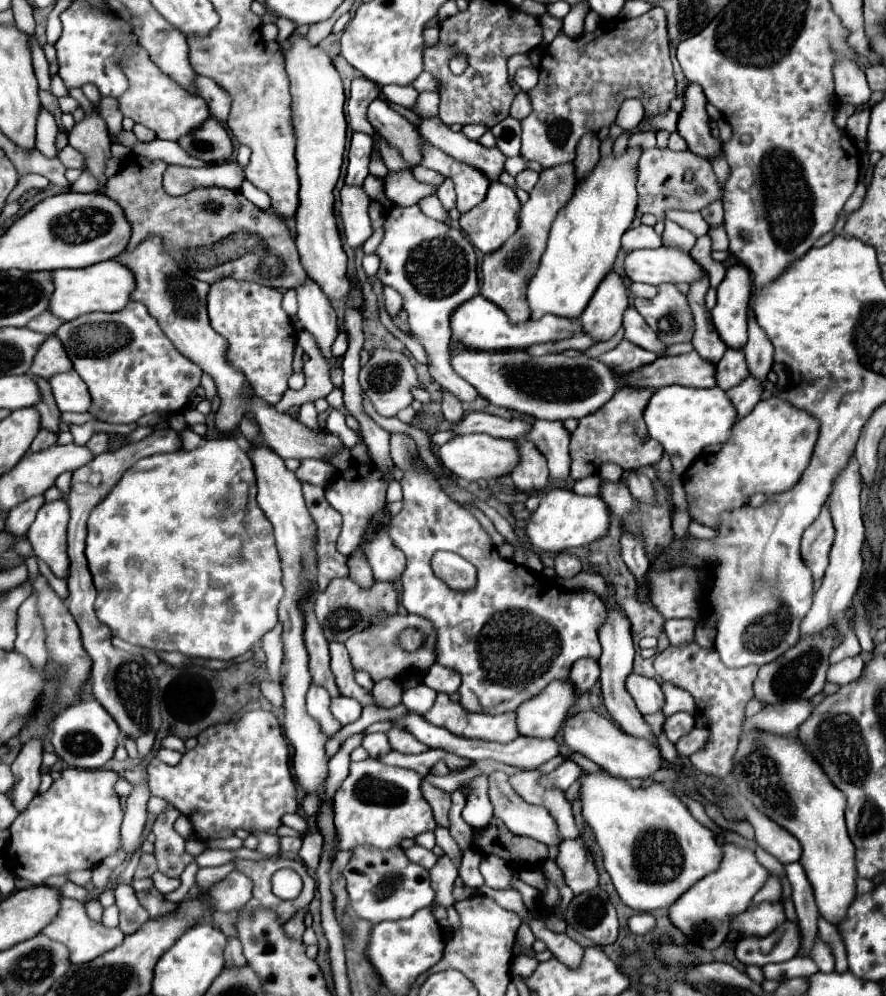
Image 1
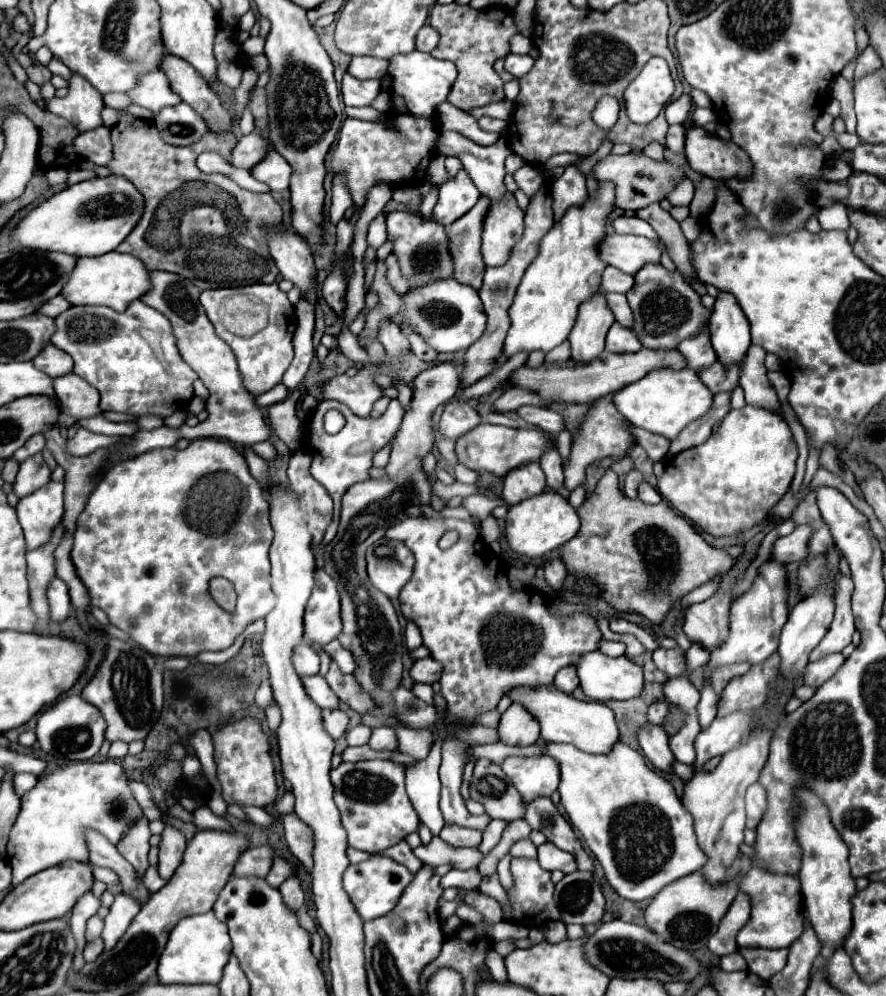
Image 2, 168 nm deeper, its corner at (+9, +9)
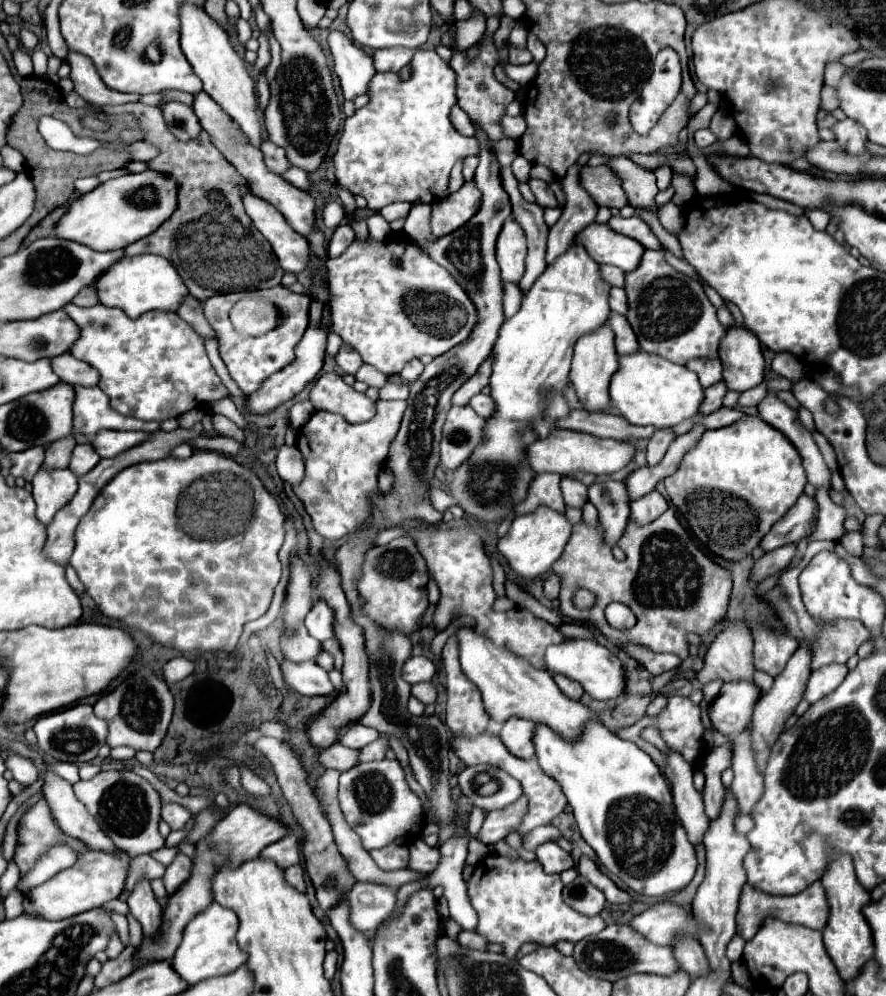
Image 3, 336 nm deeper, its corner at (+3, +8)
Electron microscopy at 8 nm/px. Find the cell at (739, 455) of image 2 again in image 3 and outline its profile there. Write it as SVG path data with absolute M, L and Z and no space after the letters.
M744 415L728 427L706 431L698 445L682 459L676 473L664 479L664 485L672 503L678 507L692 533L704 543L704 547L728 561L740 561L758 547L770 527L804 493L806 473L796 447L788 443L778 429L764 423L758 415Z

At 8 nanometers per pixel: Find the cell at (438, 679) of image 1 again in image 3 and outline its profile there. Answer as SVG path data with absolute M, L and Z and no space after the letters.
M410 657L402 669L402 677L408 683L420 683L420 681L432 681L436 675L436 665L426 657Z

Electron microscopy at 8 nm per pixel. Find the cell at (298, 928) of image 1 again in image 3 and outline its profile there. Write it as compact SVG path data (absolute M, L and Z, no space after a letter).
M292 865L284 871L284 877L288 881L288 885L292 885L296 891L304 893L306 891L306 885L304 885L304 871L300 865Z

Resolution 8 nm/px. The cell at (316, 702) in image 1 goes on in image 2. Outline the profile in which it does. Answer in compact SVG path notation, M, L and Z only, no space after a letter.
M302 642L292 654L292 664L294 664L294 670L298 676L312 676L312 674L318 674L320 658L310 644Z

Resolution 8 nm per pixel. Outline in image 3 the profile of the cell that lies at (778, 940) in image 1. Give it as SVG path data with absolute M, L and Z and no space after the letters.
M814 881L812 885L808 885L804 891L796 893L796 895L770 895L770 893L764 893L764 891L752 887L750 883L746 883L746 887L742 887L740 907L738 907L738 931L740 931L740 935L746 941L750 941L760 931L764 921L770 917L784 921L784 923L802 925L802 927L820 931L828 919L828 903L826 903L826 895L824 895L820 881Z

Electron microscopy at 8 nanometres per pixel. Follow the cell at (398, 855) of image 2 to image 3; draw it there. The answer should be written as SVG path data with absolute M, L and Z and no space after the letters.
M386 845L382 849L370 851L370 857L376 861L376 865L384 871L396 871L408 867L410 851L406 845Z

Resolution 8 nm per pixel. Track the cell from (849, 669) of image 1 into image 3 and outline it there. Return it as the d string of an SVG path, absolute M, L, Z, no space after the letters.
M830 663L830 665L824 665L816 671L812 671L810 681L806 685L804 699L810 701L810 703L820 701L822 697L832 693L844 681L846 673L848 673L848 667L840 665L840 663Z

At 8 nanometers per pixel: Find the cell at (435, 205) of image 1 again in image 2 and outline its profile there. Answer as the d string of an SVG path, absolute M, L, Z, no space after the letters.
M354 56L348 72L358 78L358 80L366 80L366 78L382 78L388 72L388 60L382 58L372 58L372 56Z

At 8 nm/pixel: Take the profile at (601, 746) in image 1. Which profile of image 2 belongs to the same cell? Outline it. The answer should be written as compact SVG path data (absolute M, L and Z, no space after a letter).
M554 684L544 686L520 686L508 692L512 702L522 704L540 724L542 740L546 742L562 742L578 746L590 754L608 754L614 742L618 742L618 728L614 722L614 712L602 702L584 702L576 700L570 694L564 694L554 688Z

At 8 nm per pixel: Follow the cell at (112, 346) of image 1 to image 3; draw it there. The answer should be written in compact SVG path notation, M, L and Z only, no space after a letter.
M72 303L66 305L64 311L80 327L80 337L74 341L74 347L70 347L70 353L76 359L86 361L100 373L98 387L110 397L110 405L122 415L142 421L166 421L172 417L180 417L194 407L202 407L216 399L228 397L228 389L222 385L220 377L208 361L204 341L192 331L190 325L178 319L176 313L154 309L140 315L138 319L130 319L118 307L74 307Z

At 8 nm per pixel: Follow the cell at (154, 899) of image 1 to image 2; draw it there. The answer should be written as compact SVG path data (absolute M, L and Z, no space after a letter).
M86 830L86 842L88 842L88 852L90 852L90 862L96 866L114 870L120 876L124 892L130 892L134 898L140 898L140 900L150 896L144 884L136 880L136 872L132 864L124 860L124 856L116 850L114 844L110 844L102 834L96 834L96 830Z

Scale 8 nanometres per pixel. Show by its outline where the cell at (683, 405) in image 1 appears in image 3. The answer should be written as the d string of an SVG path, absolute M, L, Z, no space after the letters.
M646 351L620 357L620 367L610 381L610 405L616 407L632 425L652 425L656 429L674 427L698 415L702 401L704 389L698 375L688 371L684 365L658 359L656 355L646 355Z

